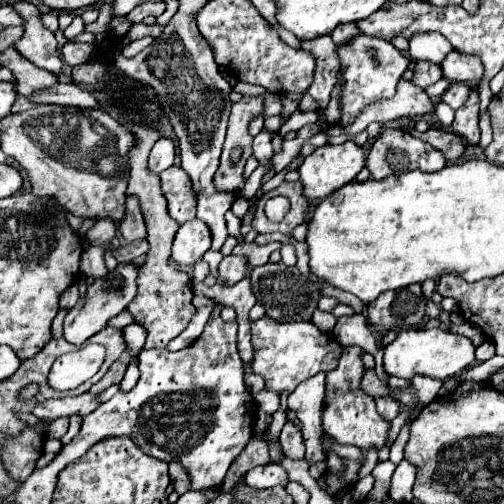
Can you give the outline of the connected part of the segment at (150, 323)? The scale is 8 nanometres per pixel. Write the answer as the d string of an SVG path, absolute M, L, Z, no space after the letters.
M123 121L121 125L127 131L131 131L137 139L137 143L127 153L127 157L129 157L127 193L139 197L141 211L143 211L143 217L147 223L147 241L149 241L149 253L147 253L145 265L141 267L141 273L137 279L137 285L139 285L137 297L131 301L127 311L133 315L135 323L145 327L145 331L147 331L145 349L155 349L155 347L165 347L173 337L177 337L191 323L197 309L191 303L193 291L191 291L191 281L189 281L187 273L179 271L169 261L171 243L173 243L173 237L175 237L179 225L167 213L167 201L165 201L161 187L159 187L159 175L153 173L147 165L149 151L155 145L155 141L161 137L161 131L159 131L159 127L143 125L143 123L131 123L131 121Z

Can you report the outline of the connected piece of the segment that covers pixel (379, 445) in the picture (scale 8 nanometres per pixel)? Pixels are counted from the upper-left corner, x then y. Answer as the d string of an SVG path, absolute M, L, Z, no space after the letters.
M357 345L343 347L337 369L327 373L327 409L323 411L323 429L327 435L335 437L341 445L355 445L365 451L385 449L389 437L389 421L385 421L377 411L371 397L365 397L359 389L359 379L363 373L363 349Z

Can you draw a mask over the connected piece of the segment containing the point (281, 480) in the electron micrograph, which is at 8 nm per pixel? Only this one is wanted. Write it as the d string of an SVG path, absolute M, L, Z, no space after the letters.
M269 463L269 465L259 465L255 469L249 471L249 487L263 487L263 489L269 489L269 487L275 487L275 485L287 485L289 479L287 479L287 473L281 465L275 465L275 463Z

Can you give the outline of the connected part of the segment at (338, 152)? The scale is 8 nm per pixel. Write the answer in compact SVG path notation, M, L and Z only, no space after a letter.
M345 141L341 145L325 145L325 147L315 149L311 155L305 157L305 161L301 163L301 167L297 171L299 171L301 183L303 183L305 195L309 199L325 199L335 189L353 181L363 167L365 167L363 147L359 147L355 141Z

